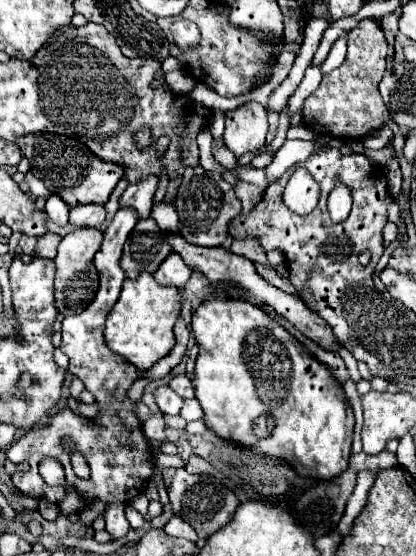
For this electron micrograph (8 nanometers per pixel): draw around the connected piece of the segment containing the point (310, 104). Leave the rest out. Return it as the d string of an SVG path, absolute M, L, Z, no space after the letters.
M361 20L349 32L347 44L349 48L343 66L333 70L331 74L325 74L317 92L313 92L305 100L303 124L321 136L361 140L363 136L369 136L371 130L379 130L391 120L391 114L377 90L379 80L385 72L387 42L383 30L375 24L375 20Z

